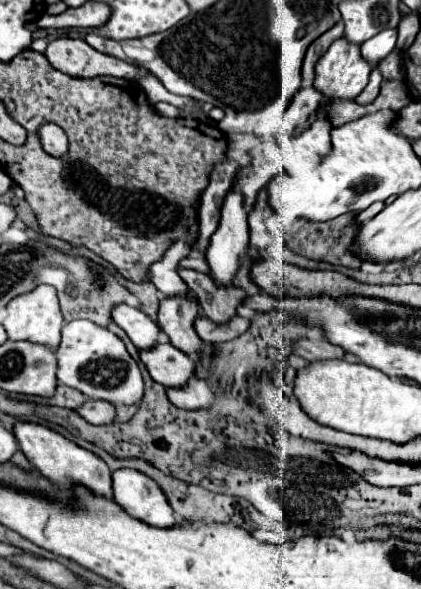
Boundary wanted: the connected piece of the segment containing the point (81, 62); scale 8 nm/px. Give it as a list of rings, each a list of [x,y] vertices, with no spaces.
[[[58,38],[52,40],[46,48],[46,58],[48,62],[68,74],[68,76],[120,76],[128,80],[140,80],[142,78],[142,68],[128,64],[124,60],[116,60],[114,56],[102,54],[88,46],[84,40],[74,40],[74,38]]]

